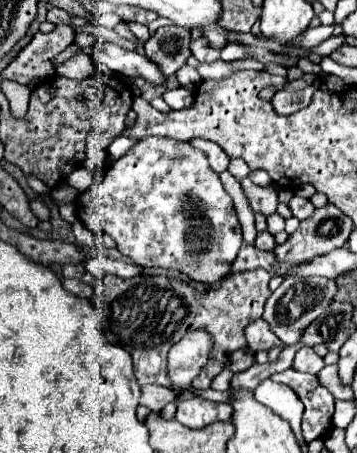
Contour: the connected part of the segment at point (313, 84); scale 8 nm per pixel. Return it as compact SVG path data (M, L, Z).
M304 74L298 80L288 80L288 84L278 90L272 98L276 114L294 114L310 104L314 90L320 88L320 80L312 74Z

